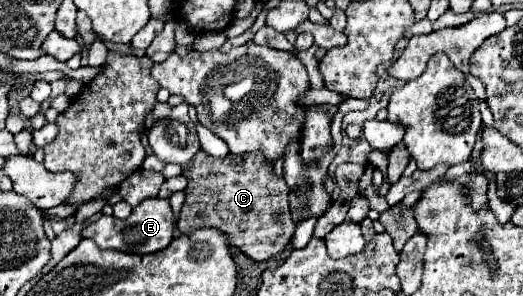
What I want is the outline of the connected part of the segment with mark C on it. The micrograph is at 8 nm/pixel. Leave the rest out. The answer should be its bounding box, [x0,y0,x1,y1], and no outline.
[176,151,296,261]

